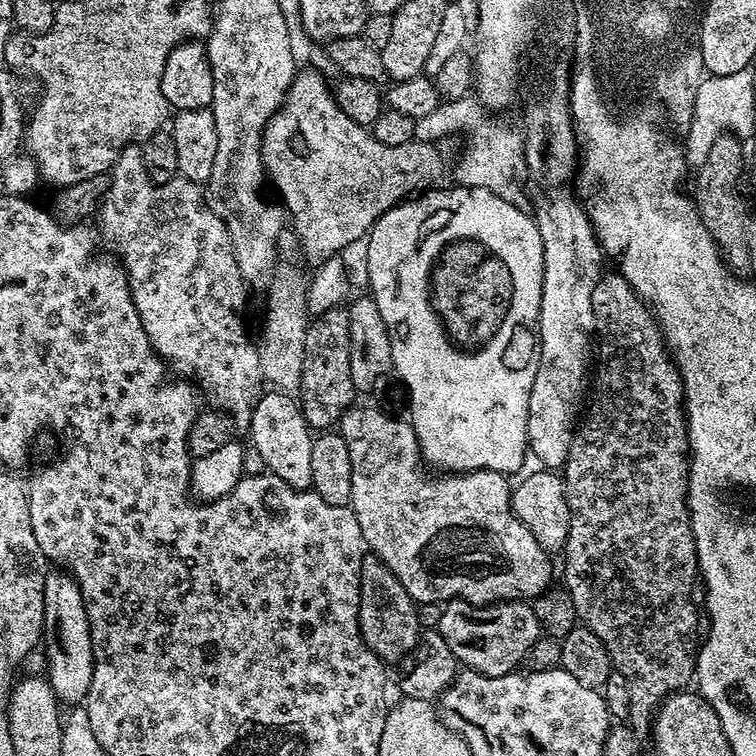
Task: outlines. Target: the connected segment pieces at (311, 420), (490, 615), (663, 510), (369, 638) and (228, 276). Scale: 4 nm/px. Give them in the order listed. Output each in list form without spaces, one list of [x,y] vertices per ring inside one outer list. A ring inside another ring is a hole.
[[[347,307],[326,310],[308,321],[304,343],[304,369],[300,380],[302,407],[308,427],[313,430],[328,430],[340,417],[353,407],[358,393],[354,378],[350,378],[350,318]]]
[[[449,600],[442,607],[438,631],[446,638],[446,646],[454,650],[454,658],[465,669],[487,676],[506,676],[527,657],[542,629],[531,603],[502,600],[495,604],[471,604],[465,600]]]
[[[612,270],[612,272],[603,273],[600,280],[595,284],[593,297],[591,299],[591,306],[595,312],[595,366],[592,372],[593,380],[590,384],[590,400],[592,396],[592,405],[587,405],[588,417],[584,416],[582,423],[577,427],[575,436],[572,440],[572,445],[569,448],[568,459],[565,461],[562,467],[562,475],[564,478],[564,493],[568,499],[568,509],[570,510],[570,530],[568,531],[568,541],[565,542],[562,549],[562,557],[564,556],[564,580],[562,580],[563,587],[567,588],[570,598],[574,602],[574,610],[577,617],[582,621],[583,627],[589,628],[593,634],[597,636],[602,642],[602,646],[608,652],[608,656],[612,659],[612,667],[615,671],[622,674],[622,678],[626,678],[626,682],[630,686],[630,714],[626,721],[628,727],[634,730],[634,734],[638,734],[638,738],[644,742],[653,735],[654,721],[656,714],[660,710],[661,704],[672,696],[676,692],[683,692],[693,683],[696,675],[696,654],[698,651],[698,636],[696,640],[696,623],[699,622],[700,616],[696,613],[696,604],[692,601],[692,583],[697,583],[698,580],[698,565],[696,563],[696,539],[692,533],[692,517],[688,514],[688,465],[690,463],[690,449],[688,446],[688,417],[686,415],[686,408],[684,403],[684,382],[680,379],[680,369],[677,367],[671,351],[667,347],[667,343],[663,338],[663,333],[660,330],[659,323],[653,316],[651,309],[645,304],[645,301],[640,299],[636,291],[629,285],[625,276],[618,270]]]
[[[365,555],[360,571],[360,636],[385,665],[399,665],[400,661],[406,658],[406,654],[414,650],[422,631],[416,613],[417,607],[416,601],[410,598],[410,594],[406,594],[406,586],[398,582],[398,578],[394,578],[394,570],[390,570],[390,566],[386,566],[386,562],[376,556]]]
[[[136,146],[124,148],[122,154],[118,154],[110,175],[110,190],[98,209],[98,232],[117,248],[115,251],[122,257],[132,300],[139,310],[152,349],[171,367],[173,364],[181,377],[191,378],[197,385],[202,384],[203,391],[212,395],[216,403],[213,405],[227,412],[237,429],[247,430],[254,406],[262,395],[260,384],[265,383],[261,349],[257,341],[255,344],[248,340],[248,332],[244,329],[244,307],[248,304],[250,288],[238,266],[238,258],[222,218],[218,218],[208,205],[205,185],[182,175],[170,182],[154,182],[150,174],[146,174],[140,148]]]

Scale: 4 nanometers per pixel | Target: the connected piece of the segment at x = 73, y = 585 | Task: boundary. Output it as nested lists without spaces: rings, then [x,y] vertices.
[[[67,570],[49,571],[44,579],[44,635],[42,652],[48,655],[46,679],[57,700],[64,706],[76,706],[87,697],[94,678],[94,646],[90,638],[90,618],[78,582]]]

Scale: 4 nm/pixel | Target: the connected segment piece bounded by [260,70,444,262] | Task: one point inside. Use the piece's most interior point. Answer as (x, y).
(335, 180)

